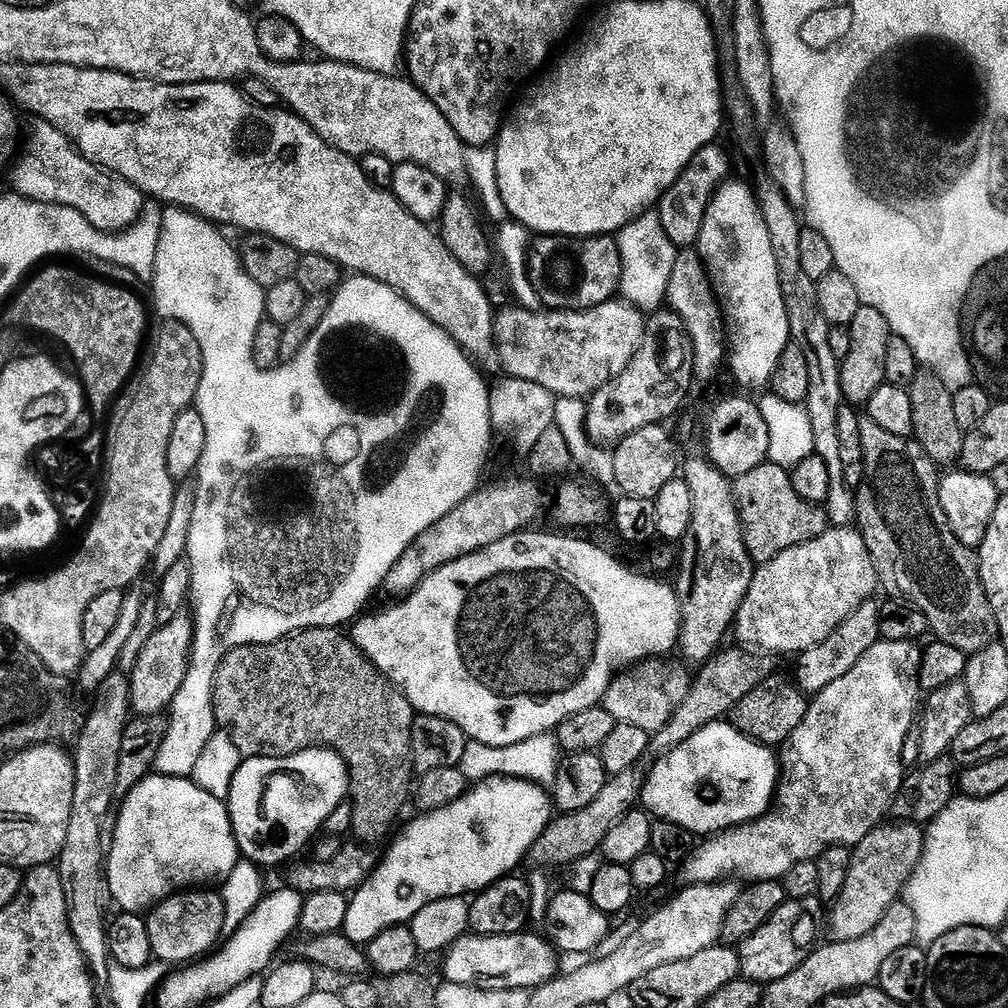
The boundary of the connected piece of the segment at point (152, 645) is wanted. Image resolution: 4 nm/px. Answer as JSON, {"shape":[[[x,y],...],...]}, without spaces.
{"shape":[[[176,618],[156,629],[129,673],[130,702],[135,715],[154,718],[161,715],[162,710],[167,711],[171,707],[173,698],[177,696],[188,672],[192,642],[191,633],[186,632],[184,635],[183,619]]]}

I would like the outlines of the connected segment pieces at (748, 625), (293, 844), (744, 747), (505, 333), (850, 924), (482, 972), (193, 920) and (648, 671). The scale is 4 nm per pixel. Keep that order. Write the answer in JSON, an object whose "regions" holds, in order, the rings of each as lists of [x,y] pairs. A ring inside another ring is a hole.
{"regions":[[[[832,526],[818,538],[814,538],[810,542],[802,542],[802,546],[782,550],[782,554],[778,554],[778,558],[759,565],[753,571],[750,590],[736,615],[734,636],[736,632],[737,638],[741,640],[739,643],[745,649],[759,649],[764,654],[809,652],[814,646],[824,644],[826,638],[830,638],[830,634],[834,634],[836,627],[851,612],[856,612],[858,606],[862,606],[877,595],[875,592],[878,592],[876,571],[863,536],[852,526]]],[[[308,748],[293,756],[247,757],[234,774],[226,801],[239,855],[264,870],[295,861],[349,792],[348,768],[331,748]]],[[[715,720],[713,724],[707,724],[702,730],[698,730],[698,734],[686,738],[686,742],[682,742],[682,746],[678,746],[673,752],[663,753],[663,755],[657,759],[660,761],[653,766],[652,773],[651,770],[647,773],[642,789],[643,807],[647,809],[653,817],[674,822],[678,826],[690,830],[697,837],[709,838],[716,836],[717,833],[725,832],[729,828],[736,828],[741,824],[751,824],[752,821],[758,820],[760,817],[769,813],[769,809],[772,808],[776,798],[777,784],[780,783],[782,779],[777,753],[773,751],[769,745],[761,742],[759,739],[753,738],[751,735],[740,731],[735,723],[728,723],[729,722],[725,722],[724,720]]],[[[613,298],[597,308],[587,308],[581,312],[563,310],[533,310],[523,306],[504,308],[495,313],[494,337],[505,365],[512,367],[517,377],[528,380],[536,388],[544,388],[557,398],[565,396],[568,400],[580,400],[591,397],[604,384],[630,366],[630,358],[639,350],[646,335],[646,316],[635,308],[635,303],[624,298]]],[[[885,822],[851,849],[852,861],[845,885],[828,916],[828,932],[833,941],[850,942],[862,938],[862,934],[870,934],[870,930],[882,922],[890,906],[901,899],[908,887],[908,880],[924,853],[925,835],[925,829],[918,824]]],[[[525,930],[505,936],[478,936],[467,934],[455,941],[443,953],[444,977],[449,984],[477,988],[487,992],[523,992],[535,990],[558,975],[558,952],[547,939],[531,936]]],[[[181,890],[161,900],[147,913],[152,955],[160,964],[188,966],[199,961],[225,933],[224,904],[216,890]],[[210,904],[210,906],[206,906]],[[191,960],[194,960],[191,962]]],[[[664,658],[641,660],[640,663],[613,676],[602,706],[615,718],[617,724],[638,726],[638,730],[654,734],[670,722],[678,706],[682,706],[688,696],[693,677],[690,672],[688,676],[687,667],[679,668],[676,664],[667,664],[668,662]]]]}

